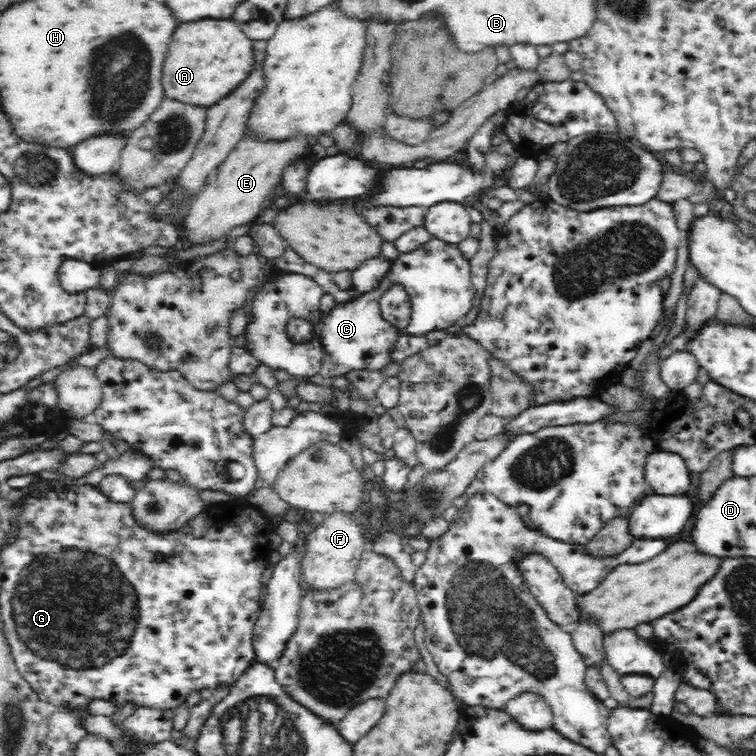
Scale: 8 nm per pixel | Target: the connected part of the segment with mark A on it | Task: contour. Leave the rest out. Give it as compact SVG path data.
M202 20L178 26L164 62L164 90L168 98L194 106L214 106L226 98L256 68L254 42L230 20Z

